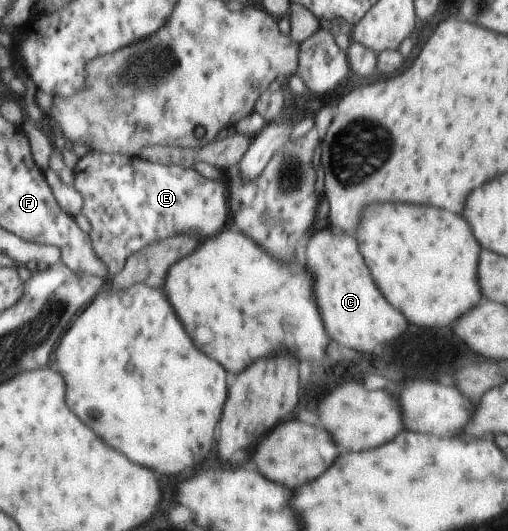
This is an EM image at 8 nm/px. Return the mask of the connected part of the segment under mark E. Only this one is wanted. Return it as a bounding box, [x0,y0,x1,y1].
[74,150,229,274]

